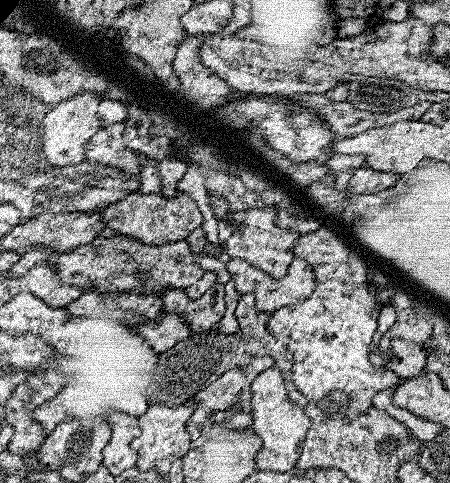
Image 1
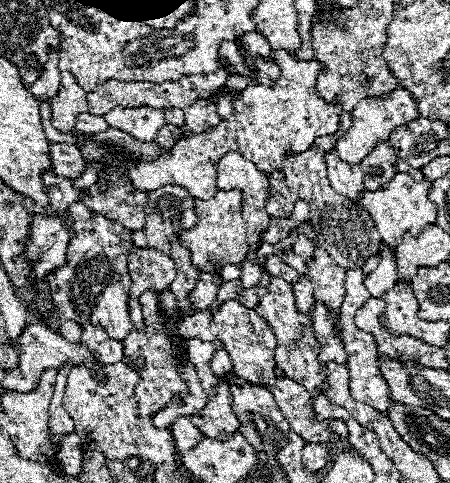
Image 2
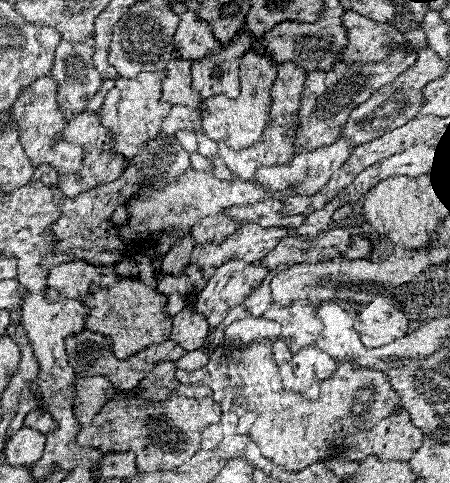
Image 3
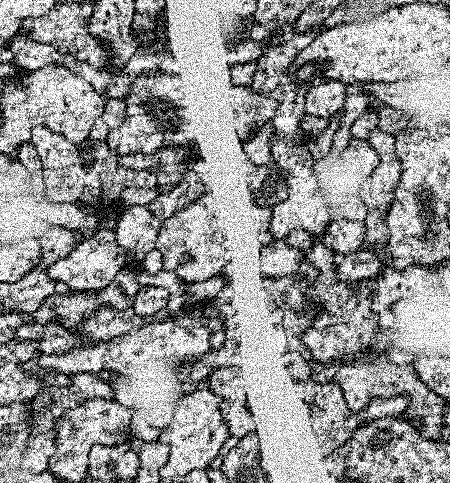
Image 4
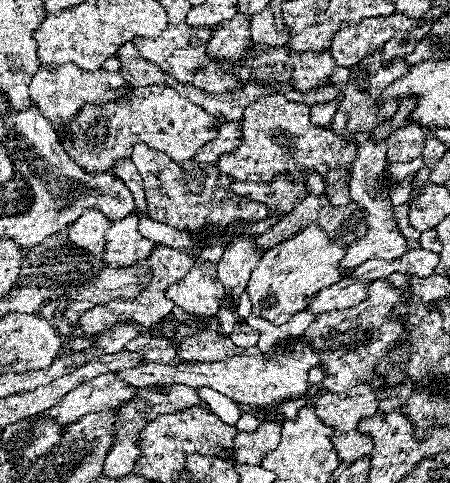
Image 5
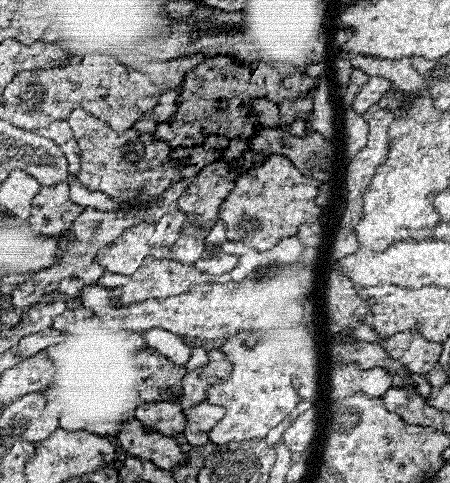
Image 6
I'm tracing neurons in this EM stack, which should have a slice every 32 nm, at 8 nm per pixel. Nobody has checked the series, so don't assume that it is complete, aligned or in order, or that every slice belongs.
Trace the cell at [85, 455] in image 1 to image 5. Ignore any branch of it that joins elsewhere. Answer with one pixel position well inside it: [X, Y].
[220, 476]

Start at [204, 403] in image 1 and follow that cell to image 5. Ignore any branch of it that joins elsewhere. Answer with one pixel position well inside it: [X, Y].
[345, 412]

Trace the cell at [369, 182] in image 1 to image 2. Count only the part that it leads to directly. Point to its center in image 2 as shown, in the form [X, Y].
[70, 163]

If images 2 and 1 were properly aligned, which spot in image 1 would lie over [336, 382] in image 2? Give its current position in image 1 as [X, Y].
[48, 285]

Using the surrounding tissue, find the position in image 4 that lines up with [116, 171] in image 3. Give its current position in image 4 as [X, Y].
[216, 379]

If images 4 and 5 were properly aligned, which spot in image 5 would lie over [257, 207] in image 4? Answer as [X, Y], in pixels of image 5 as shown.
[326, 249]

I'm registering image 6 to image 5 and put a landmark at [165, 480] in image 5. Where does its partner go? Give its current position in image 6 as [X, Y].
[116, 435]

